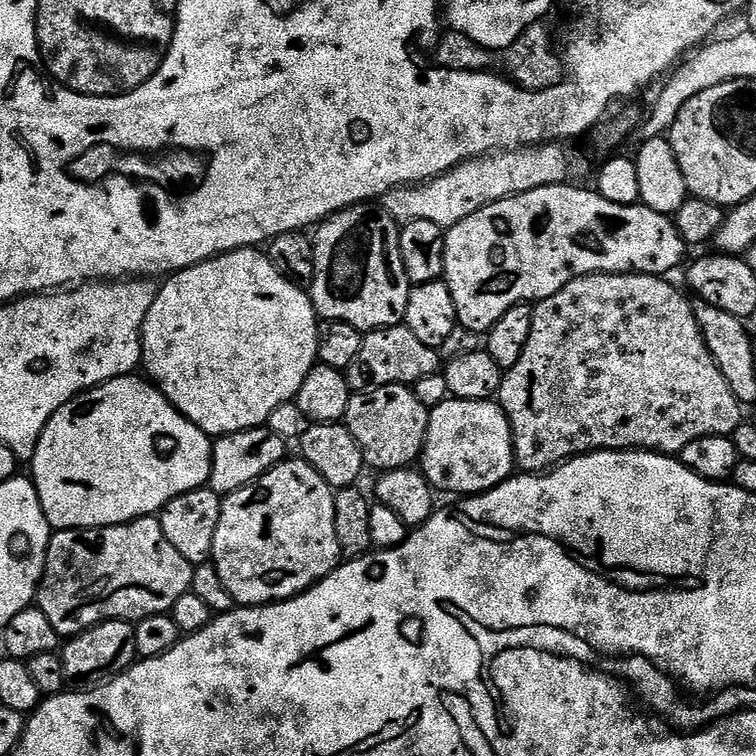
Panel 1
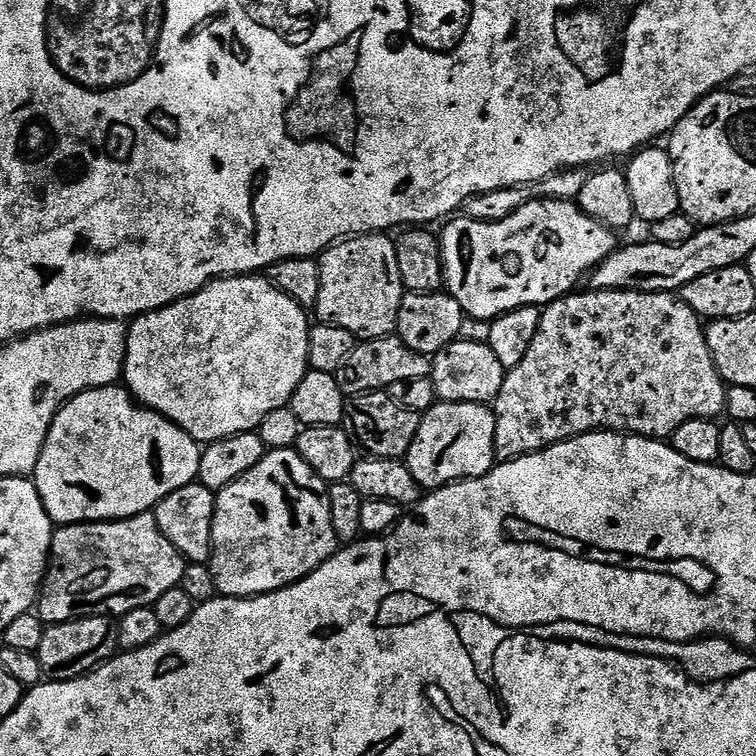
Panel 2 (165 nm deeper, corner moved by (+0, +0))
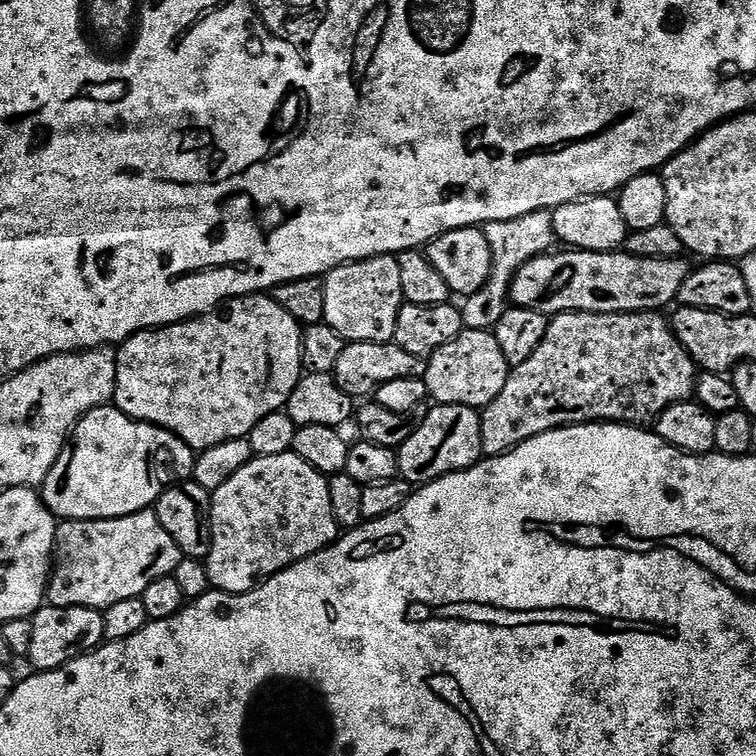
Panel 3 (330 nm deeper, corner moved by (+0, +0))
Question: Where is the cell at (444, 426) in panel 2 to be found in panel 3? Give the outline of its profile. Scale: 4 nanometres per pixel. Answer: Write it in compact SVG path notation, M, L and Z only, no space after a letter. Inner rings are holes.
M436 404L429 407L426 418L398 450L399 479L413 486L423 486L451 472L465 472L467 468L480 463L484 456L480 418L481 413L477 409L461 404Z

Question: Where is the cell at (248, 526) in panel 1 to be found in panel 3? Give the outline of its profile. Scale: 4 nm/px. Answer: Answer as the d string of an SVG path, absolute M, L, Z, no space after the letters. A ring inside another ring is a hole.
M293 451L258 456L242 466L230 482L212 493L212 545L208 547L206 557L208 577L215 591L241 596L299 560L318 554L323 548L336 543L337 539L338 525L334 510L330 510L328 477L314 470L310 462L302 462L302 458L298 458Z

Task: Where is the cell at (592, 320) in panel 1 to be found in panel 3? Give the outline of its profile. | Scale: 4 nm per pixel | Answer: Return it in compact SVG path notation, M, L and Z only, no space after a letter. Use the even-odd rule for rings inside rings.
M564 312L561 316L553 316L548 322L546 338L542 338L542 346L538 346L538 350L534 350L534 354L530 354L530 358L526 358L526 362L522 362L522 366L509 371L506 386L502 386L502 394L498 394L498 398L494 398L494 402L490 402L487 408L483 409L480 425L482 426L484 456L491 458L513 452L522 442L526 442L538 434L546 434L555 428L571 428L573 424L615 422L633 426L647 425L649 422L655 421L656 417L662 415L670 406L683 400L693 399L697 375L696 363L690 358L690 354L682 346L682 342L678 342L678 338L672 332L669 317L660 312L615 312L614 314Z

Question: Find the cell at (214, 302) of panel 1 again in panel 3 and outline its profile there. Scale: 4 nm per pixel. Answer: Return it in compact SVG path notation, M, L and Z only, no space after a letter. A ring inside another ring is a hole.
M257 294L254 296L239 296L236 300L230 300L227 304L208 312L205 316L196 316L193 320L183 320L177 324L171 324L165 328L150 328L134 334L131 338L119 345L116 352L116 395L114 397L115 407L124 412L131 420L140 420L144 424L152 424L155 428L164 428L172 432L182 442L186 442L193 450L203 450L210 446L218 446L218 442L227 440L243 440L266 418L266 414L274 414L281 411L287 405L294 386L298 386L302 375L302 361L300 358L300 338L302 325L278 302L272 300L271 295Z

